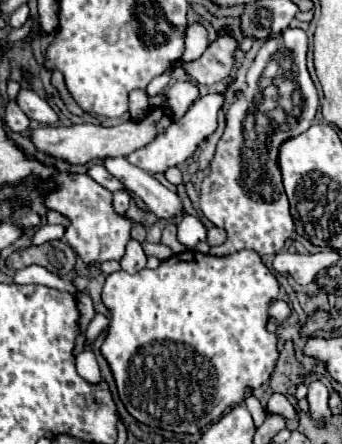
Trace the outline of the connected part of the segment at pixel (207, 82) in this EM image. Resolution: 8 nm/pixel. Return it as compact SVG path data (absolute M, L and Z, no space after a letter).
M227 28L219 30L217 38L209 44L201 58L183 64L189 80L199 86L213 86L225 80L227 76L231 76L237 48L239 44L233 32Z

